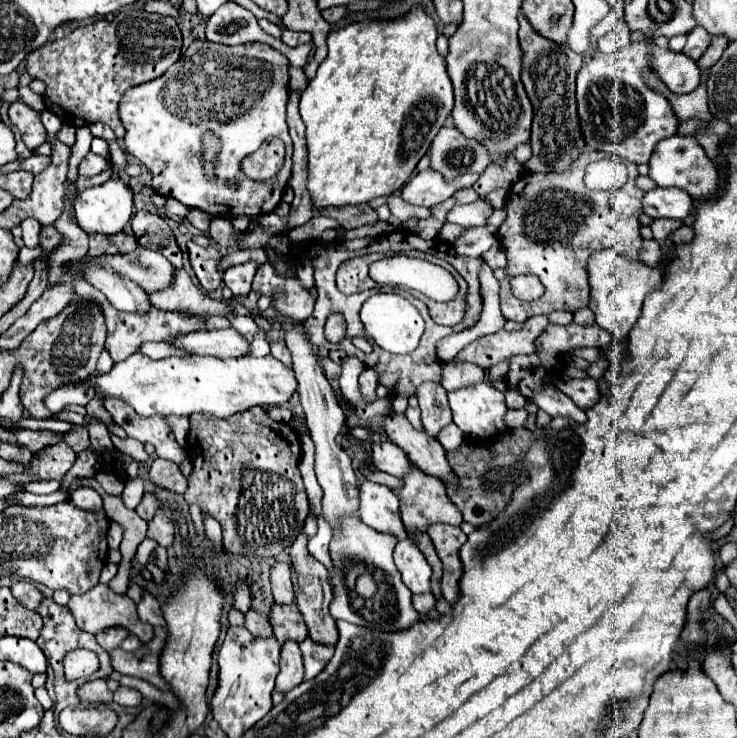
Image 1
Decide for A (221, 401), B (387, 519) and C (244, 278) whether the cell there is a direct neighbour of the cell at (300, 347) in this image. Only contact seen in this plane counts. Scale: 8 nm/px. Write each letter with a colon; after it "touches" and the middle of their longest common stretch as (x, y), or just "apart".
A: touches (295, 378)
B: touches (359, 501)
C: apart

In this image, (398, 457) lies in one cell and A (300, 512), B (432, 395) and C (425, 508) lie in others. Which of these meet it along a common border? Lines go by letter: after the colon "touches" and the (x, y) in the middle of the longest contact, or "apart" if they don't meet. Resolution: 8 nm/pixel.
A: apart
B: apart
C: touches (409, 472)

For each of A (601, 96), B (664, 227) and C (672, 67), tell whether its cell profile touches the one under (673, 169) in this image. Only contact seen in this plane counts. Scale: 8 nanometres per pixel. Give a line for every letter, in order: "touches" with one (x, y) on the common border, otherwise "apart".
A: touches (658, 144)
B: apart
C: apart

